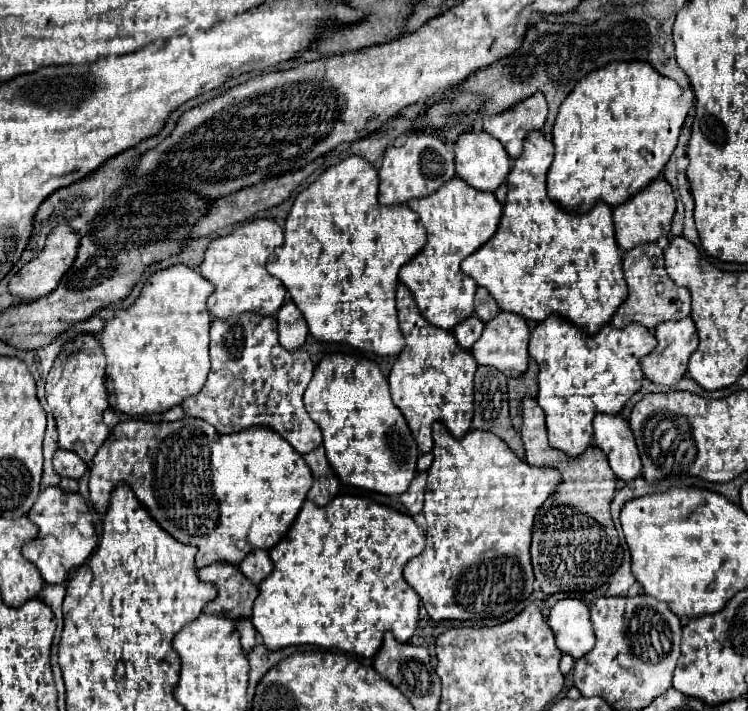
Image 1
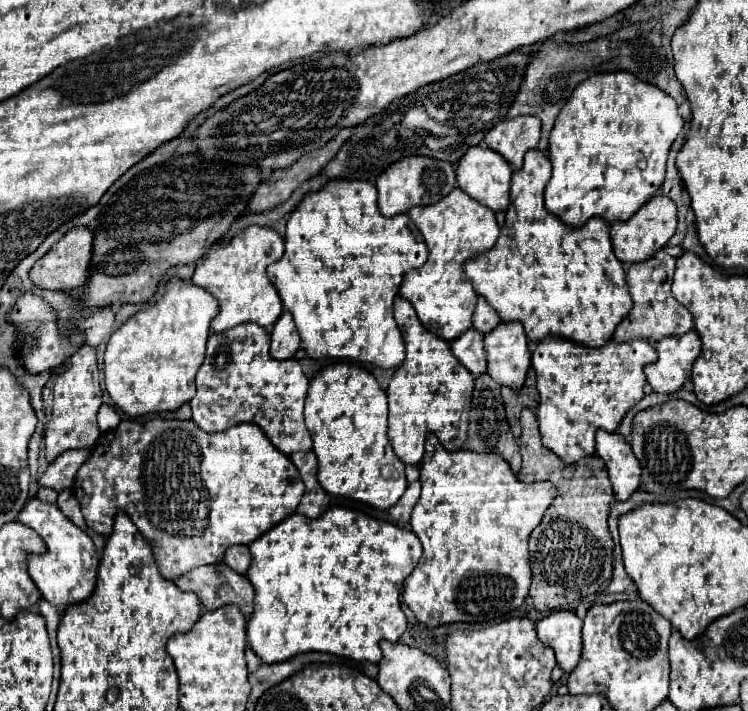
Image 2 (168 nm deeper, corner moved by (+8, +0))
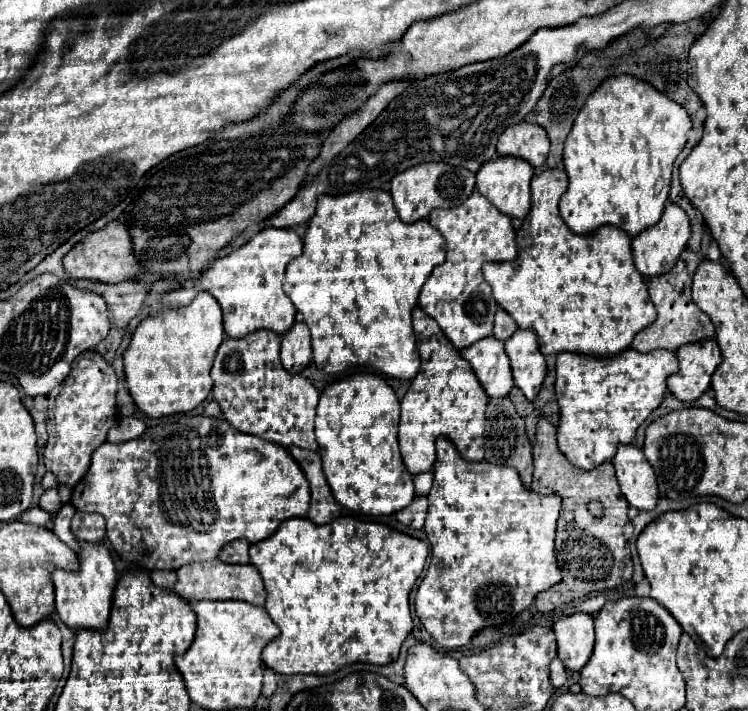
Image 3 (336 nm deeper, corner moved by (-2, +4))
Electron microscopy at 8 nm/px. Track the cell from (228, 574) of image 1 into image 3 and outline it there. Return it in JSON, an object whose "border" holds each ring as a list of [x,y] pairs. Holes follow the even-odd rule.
{"border":[[[218,559],[212,561],[196,561],[190,565],[180,567],[178,581],[174,585],[174,593],[180,595],[186,601],[200,601],[200,599],[240,599],[248,601],[252,605],[264,605],[266,603],[266,591],[260,573],[250,563],[246,565],[230,565]]]}

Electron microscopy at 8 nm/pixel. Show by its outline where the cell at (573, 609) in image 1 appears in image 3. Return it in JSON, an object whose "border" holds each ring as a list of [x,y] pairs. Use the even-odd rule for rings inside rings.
{"border":[[[574,613],[554,623],[558,657],[570,671],[580,671],[594,651],[594,619],[586,613]]]}

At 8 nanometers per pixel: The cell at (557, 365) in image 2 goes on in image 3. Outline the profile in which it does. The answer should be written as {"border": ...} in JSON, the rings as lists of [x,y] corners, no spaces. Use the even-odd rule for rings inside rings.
{"border":[[[626,349],[616,357],[588,357],[578,353],[560,353],[556,357],[556,399],[560,405],[558,447],[566,459],[584,471],[610,461],[618,445],[628,445],[636,429],[648,415],[660,407],[666,395],[666,379],[678,371],[678,359],[672,351],[652,351],[640,355]]]}

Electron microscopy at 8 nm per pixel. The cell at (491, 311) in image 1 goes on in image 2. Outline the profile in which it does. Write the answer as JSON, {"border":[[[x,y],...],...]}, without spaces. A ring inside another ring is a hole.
{"border":[[[478,297],[478,303],[476,303],[476,309],[474,309],[474,317],[472,317],[472,327],[478,329],[480,333],[486,333],[486,331],[492,331],[498,321],[500,321],[498,313],[486,303],[486,299]]]}

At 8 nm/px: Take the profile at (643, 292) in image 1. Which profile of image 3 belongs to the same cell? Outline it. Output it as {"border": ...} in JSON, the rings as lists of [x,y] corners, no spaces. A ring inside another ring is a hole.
{"border":[[[686,249],[684,255],[680,255],[676,267],[668,275],[648,281],[650,299],[658,311],[658,319],[656,319],[656,323],[652,323],[650,327],[646,327],[644,331],[640,331],[634,337],[632,349],[640,351],[640,353],[648,353],[648,351],[656,351],[656,349],[678,351],[682,345],[708,341],[708,339],[716,337],[716,327],[712,325],[708,315],[704,315],[704,311],[700,311],[692,301],[690,287],[692,287],[692,279],[694,279],[694,273],[696,273],[700,261],[702,261],[702,257],[698,253],[692,253]]]}

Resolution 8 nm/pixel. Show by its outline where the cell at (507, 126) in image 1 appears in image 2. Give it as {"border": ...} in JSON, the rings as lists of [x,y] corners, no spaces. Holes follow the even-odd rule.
{"border":[[[520,115],[520,117],[514,117],[514,119],[504,119],[500,123],[496,123],[484,137],[484,143],[498,151],[508,163],[512,169],[520,169],[522,167],[522,157],[528,149],[534,149],[538,145],[538,139],[540,139],[540,119],[536,115]]]}

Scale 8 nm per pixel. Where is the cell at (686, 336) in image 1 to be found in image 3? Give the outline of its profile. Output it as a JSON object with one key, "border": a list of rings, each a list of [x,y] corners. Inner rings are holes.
{"border":[[[716,341],[690,343],[688,347],[680,347],[676,357],[680,361],[680,371],[668,377],[668,389],[684,403],[696,401],[710,387],[712,375],[722,363],[720,347]]]}

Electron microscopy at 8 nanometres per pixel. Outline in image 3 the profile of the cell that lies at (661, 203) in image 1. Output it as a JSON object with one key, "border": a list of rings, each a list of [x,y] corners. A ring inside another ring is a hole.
{"border":[[[668,203],[664,213],[662,213],[662,217],[660,217],[660,221],[654,227],[642,231],[638,237],[632,239],[632,253],[634,253],[636,269],[646,279],[652,279],[652,277],[668,273],[676,265],[680,253],[686,249],[688,239],[690,239],[690,223],[688,223],[686,213],[678,205]]]}

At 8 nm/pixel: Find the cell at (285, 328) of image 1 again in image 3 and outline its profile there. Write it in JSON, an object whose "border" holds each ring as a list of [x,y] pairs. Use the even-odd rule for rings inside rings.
{"border":[[[296,321],[294,327],[282,335],[280,357],[284,369],[290,373],[300,373],[312,361],[312,343],[308,327],[302,321]]]}

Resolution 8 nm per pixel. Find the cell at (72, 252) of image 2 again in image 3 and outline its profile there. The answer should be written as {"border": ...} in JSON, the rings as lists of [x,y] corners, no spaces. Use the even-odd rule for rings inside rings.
{"border":[[[110,221],[104,229],[86,235],[64,257],[64,267],[72,277],[84,277],[84,279],[102,281],[102,283],[122,283],[130,279],[138,279],[144,273],[144,267],[140,267],[140,261],[134,255],[128,227],[120,221]]]}

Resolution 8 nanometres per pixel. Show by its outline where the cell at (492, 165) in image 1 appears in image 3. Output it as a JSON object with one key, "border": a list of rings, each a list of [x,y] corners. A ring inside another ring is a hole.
{"border":[[[498,157],[492,163],[486,163],[486,167],[480,167],[480,171],[476,173],[476,189],[504,215],[524,219],[530,213],[532,177],[534,177],[534,167],[528,161],[520,157]]]}

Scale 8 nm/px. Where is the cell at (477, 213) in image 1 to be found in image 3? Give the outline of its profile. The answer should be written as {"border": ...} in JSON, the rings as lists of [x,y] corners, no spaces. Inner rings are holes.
{"border":[[[474,191],[460,207],[432,211],[428,221],[446,239],[448,255],[446,255],[446,263],[434,267],[430,279],[424,283],[418,305],[440,325],[440,329],[450,339],[450,343],[460,351],[460,349],[466,349],[466,347],[474,345],[476,341],[492,335],[494,313],[496,313],[498,305],[496,305],[496,301],[492,297],[490,285],[482,277],[482,263],[486,263],[486,261],[514,261],[518,257],[516,233],[514,233],[514,227],[512,227],[512,219],[508,215],[500,213],[496,207],[492,207],[492,203],[488,203],[478,191]]]}

